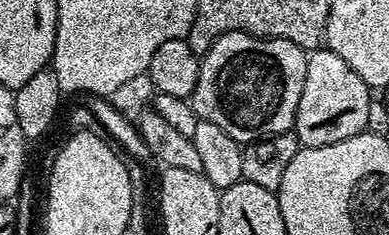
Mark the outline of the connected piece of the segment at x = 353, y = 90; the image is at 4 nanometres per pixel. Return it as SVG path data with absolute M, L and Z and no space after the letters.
M320 46L308 55L305 66L305 86L301 89L301 102L297 102L294 134L304 148L320 148L333 146L333 142L345 142L345 138L353 138L357 134L368 131L369 102L373 98L372 89L360 76L337 54L333 54L325 46Z

